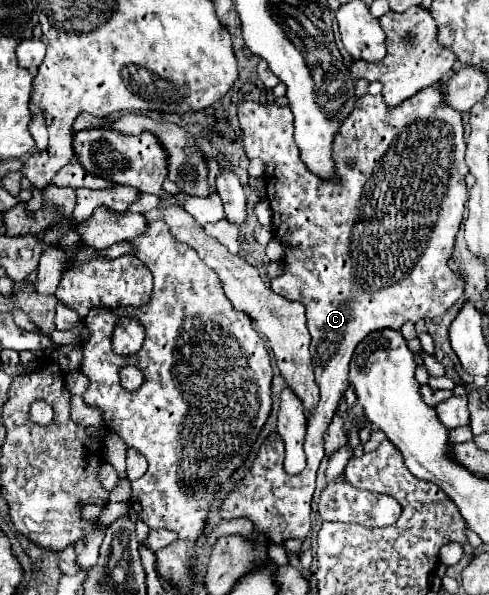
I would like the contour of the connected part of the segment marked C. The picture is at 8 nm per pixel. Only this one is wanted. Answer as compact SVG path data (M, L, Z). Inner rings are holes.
M434 86L434 88L424 88L422 92L418 92L418 96L412 96L410 100L404 100L402 104L398 104L398 108L390 108L384 100L382 100L382 96L378 94L378 96L370 96L370 94L366 94L366 96L362 96L362 98L358 98L356 100L356 104L354 104L354 110L352 110L352 114L342 122L342 126L340 126L340 130L338 130L338 134L334 136L334 148L332 148L332 158L334 158L334 174L338 174L340 176L340 180L322 180L320 176L316 176L316 174L312 174L308 168L306 168L306 164L300 160L300 150L298 150L298 146L296 146L296 142L294 142L294 118L292 118L292 112L290 112L290 106L276 106L276 104L260 104L260 102L252 102L252 100L248 100L248 102L242 102L240 106L238 106L238 122L240 122L240 140L242 140L242 148L244 148L244 152L246 152L246 156L248 158L258 158L258 160L262 160L264 164L266 164L266 172L264 172L264 182L266 182L266 196L268 196L268 202L270 202L270 208L272 208L272 236L276 238L276 240L280 240L282 244L286 244L286 252L284 252L284 258L282 258L282 264L284 264L284 272L278 276L278 278L272 278L270 280L270 288L272 288L272 292L276 292L276 294L280 294L282 298L286 298L286 300L292 300L292 302L302 302L304 306L306 306L306 318L308 318L308 330L310 330L310 334L312 334L312 344L310 344L310 352L312 352L312 364L314 364L314 374L316 374L316 384L320 386L320 402L318 402L318 406L316 406L316 410L312 412L312 416L308 418L308 432L306 432L306 442L304 442L304 452L306 452L306 458L308 458L308 464L306 464L306 468L300 472L300 474L296 474L296 476L288 476L286 472L284 472L284 468L282 468L282 460L284 460L284 444L282 444L282 440L280 440L280 436L278 434L270 434L270 438L268 438L268 444L266 446L262 446L260 448L260 452L258 452L258 458L252 462L252 468L250 468L250 472L244 476L244 480L242 480L242 484L234 490L234 492L230 492L230 496L228 496L228 500L224 500L224 504L222 504L222 518L224 520L232 520L232 518L242 518L242 516L246 516L246 518L250 518L252 522L254 522L254 534L252 534L252 538L258 534L258 532L264 532L266 536L268 536L268 540L272 540L272 542L284 542L284 540L288 540L288 538L300 538L300 540L304 540L306 538L306 534L308 534L308 530L311 528L311 502L312 502L312 494L314 494L314 482L316 482L316 470L318 470L318 466L320 466L320 460L324 458L324 448L322 448L322 444L324 444L324 432L328 430L328 424L332 422L332 418L334 418L334 412L336 412L336 408L338 408L338 402L342 400L342 396L344 396L344 392L346 392L346 388L348 388L348 364L350 364L350 358L352 358L352 354L354 354L354 348L370 334L370 332L374 332L374 330L384 330L384 328L392 328L392 330L400 330L402 328L402 324L406 324L406 322L418 322L418 320L430 320L430 318L436 318L436 316L440 316L440 314L444 314L462 294L464 294L464 280L458 276L458 274L454 274L452 270L450 270L450 266L448 266L448 262L450 262L450 258L452 258L452 248L454 248L454 238L456 238L456 234L458 234L458 226L460 226L460 222L462 222L462 218L464 218L464 212L466 212L466 198L468 198L468 194L466 194L466 184L464 184L464 176L468 174L468 166L466 166L466 162L464 162L464 150L466 150L466 142L464 142L464 128L462 128L462 118L460 118L460 112L454 112L450 106L446 106L446 104L442 104L442 96L440 96L440 92L438 92L438 88ZM348 160L354 160L354 166L352 168L348 168Z

